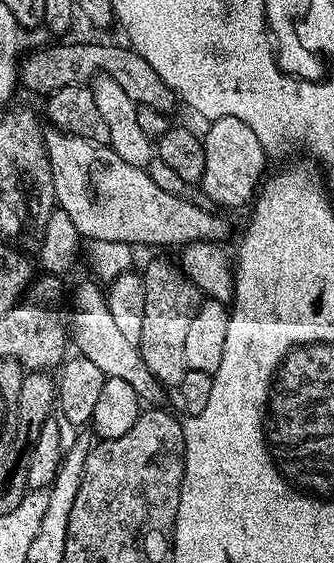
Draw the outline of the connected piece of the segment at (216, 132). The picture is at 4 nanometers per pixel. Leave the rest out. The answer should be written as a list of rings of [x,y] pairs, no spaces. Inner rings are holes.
[[[234,116],[215,119],[210,132],[202,139],[206,152],[206,172],[202,172],[199,185],[212,202],[220,206],[244,206],[255,199],[265,177],[269,151],[265,150],[262,140],[242,120]]]

